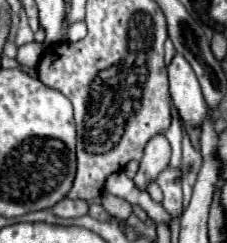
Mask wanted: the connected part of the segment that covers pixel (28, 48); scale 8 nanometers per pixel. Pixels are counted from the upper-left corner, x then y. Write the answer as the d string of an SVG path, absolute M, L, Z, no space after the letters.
M27 43L23 47L19 47L19 55L17 55L17 61L21 67L37 67L41 57L43 57L43 51L45 51L45 45L41 43Z

